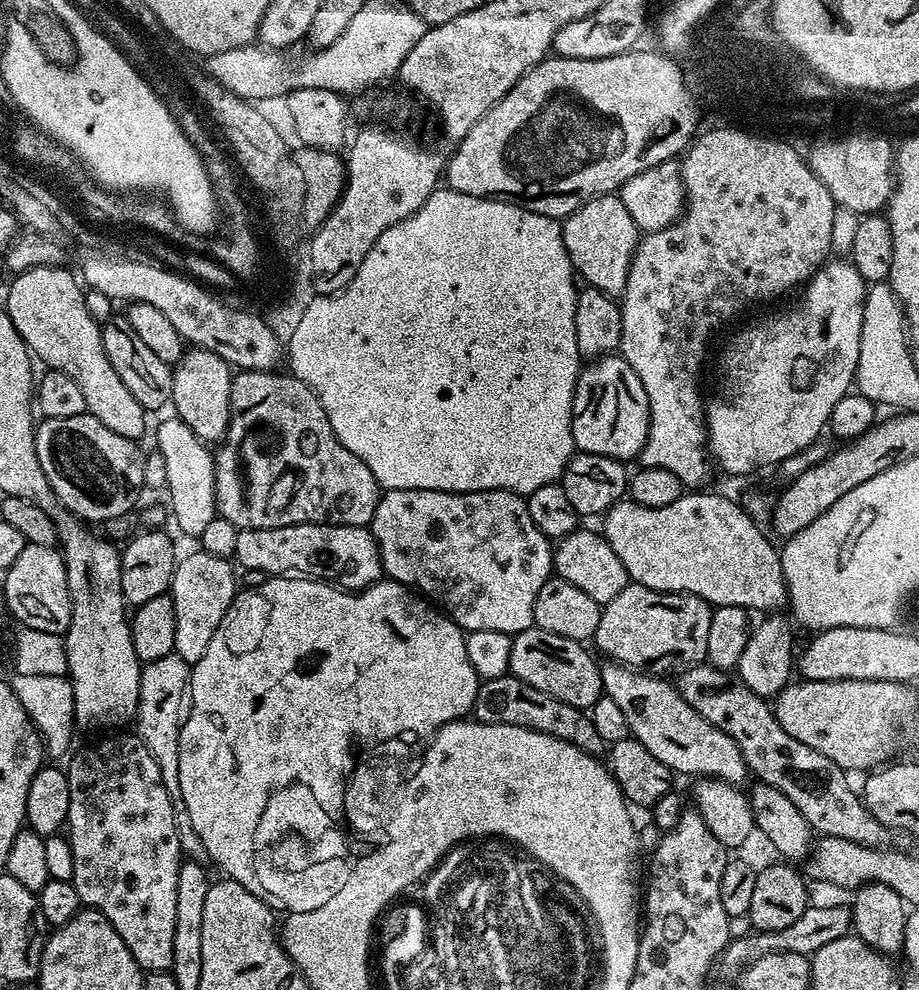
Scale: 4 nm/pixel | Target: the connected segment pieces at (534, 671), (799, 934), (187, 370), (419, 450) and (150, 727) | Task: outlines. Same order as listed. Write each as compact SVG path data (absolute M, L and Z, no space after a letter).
M533 626L512 637L509 669L513 676L535 690L561 699L572 707L590 710L594 702L598 702L598 698L604 695L604 687L598 660L584 648L587 647L579 640L562 638L562 634L550 634L550 630Z
M812 904L792 925L786 926L786 930L778 930L777 932L753 931L751 935L729 939L728 947L725 948L722 957L722 965L724 964L726 971L736 974L749 960L755 960L757 956L765 956L771 952L789 952L790 954L811 956L826 942L832 942L835 938L847 935L851 926L851 909L849 907Z
M195 346L189 347L174 365L171 407L176 407L175 415L202 441L219 442L228 433L233 375L233 369L218 354Z
M447 186L437 187L436 191L426 198L426 202L415 212L410 214L402 222L390 226L374 246L370 246L370 254L362 258L362 266L358 266L358 274L350 281L341 292L336 292L332 296L318 296L313 298L310 306L306 309L299 323L298 330L294 336L286 343L286 360L292 363L291 375L297 376L302 382L306 382L314 390L314 394L322 402L322 410L326 410L326 418L342 446L350 450L350 454L358 454L366 466L370 466L370 474L380 483L381 489L387 490L397 488L398 490L442 490L443 492L481 492L482 490L506 490L516 492L519 496L527 498L528 495L537 490L540 486L548 483L557 483L561 479L564 468L568 460L577 451L572 433L572 403L574 402L574 390L580 377L582 367L582 357L578 350L578 338L574 334L574 306L576 305L576 294L578 291L578 277L570 262L570 254L564 245L562 238L562 227L557 221L551 220L548 216L543 216L537 212L531 212L529 208L521 208L518 204L513 204L506 200L493 200L482 196L471 196L455 192L453 188Z
M175 654L166 658L158 658L158 662L145 664L140 670L140 693L138 694L138 710L134 728L140 740L150 750L150 754L154 754L154 762L158 762L158 770L162 770L162 782L174 802L180 799L178 752L184 712L182 706L184 704L185 707L186 704L186 691L189 684L190 666Z

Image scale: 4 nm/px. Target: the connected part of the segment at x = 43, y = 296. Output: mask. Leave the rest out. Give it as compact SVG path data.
M64 266L27 268L25 272L15 273L11 279L12 285L8 288L8 301L6 301L8 317L10 322L14 322L14 330L18 330L18 334L24 339L28 351L39 363L41 360L45 364L43 366L45 369L67 374L68 377L74 378L74 382L78 382L78 387L86 398L87 415L98 418L98 422L114 430L114 434L122 434L122 438L139 441L140 435L144 432L146 410L140 405L138 398L134 398L134 394L126 390L114 366L110 366L110 358L106 358L106 350L102 346L101 325L91 317L87 309L84 301L86 292L81 281L77 277L76 281Z

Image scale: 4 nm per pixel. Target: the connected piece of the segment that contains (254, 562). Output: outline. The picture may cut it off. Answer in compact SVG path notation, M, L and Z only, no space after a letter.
M295 524L294 526L278 526L277 528L242 528L238 534L238 546L234 560L239 567L241 564L241 569L262 570L269 577L296 573L305 578L319 578L325 582L332 582L337 579L335 576L340 576L344 571L348 571L347 587L352 590L368 588L384 576L384 559L380 557L380 548L376 544L376 539L373 538L371 531L367 527L359 528L358 526L342 526L341 524Z

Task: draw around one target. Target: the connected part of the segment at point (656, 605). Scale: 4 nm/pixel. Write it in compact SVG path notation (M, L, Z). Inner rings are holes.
M629 582L622 590L622 594L618 594L608 604L601 607L594 644L597 644L608 655L605 657L609 661L627 664L629 668L637 670L651 669L656 674L668 674L664 672L672 671L675 673L677 670L691 668L692 665L701 663L707 657L706 642L710 639L713 611L713 605L707 604L694 594L659 592L641 584Z

